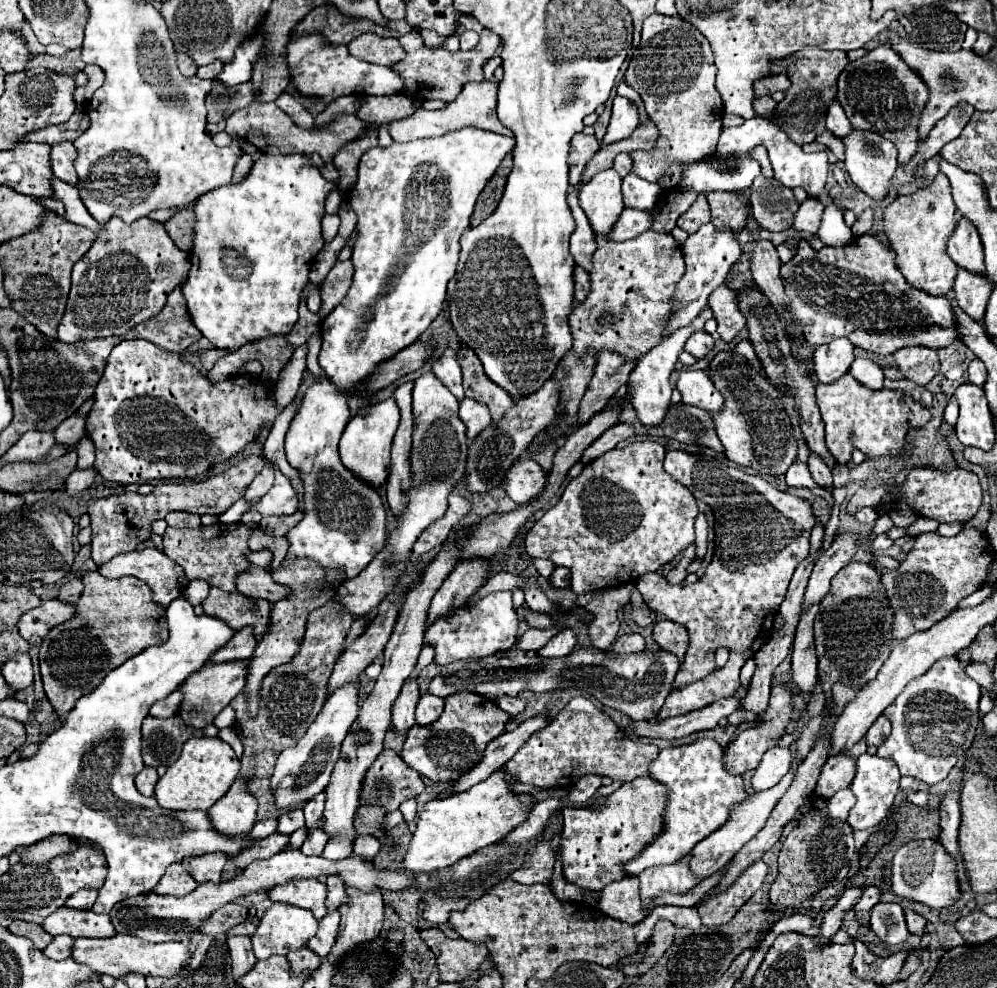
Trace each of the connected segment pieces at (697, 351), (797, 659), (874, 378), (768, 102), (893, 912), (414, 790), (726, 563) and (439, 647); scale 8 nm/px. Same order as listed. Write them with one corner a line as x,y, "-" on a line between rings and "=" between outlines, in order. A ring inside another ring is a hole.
695,332
695,334
691,334
689,342
685,344
685,350
689,354
693,354
695,358
705,358
713,350
713,346
715,346
715,340
713,340
711,334
=
819,602
801,614
793,640
793,680
801,692
811,692
817,684
817,654
813,640
813,622
819,612
=
855,358
849,374
867,388
883,388
883,380
885,380
883,370
877,362
873,362
869,358
=
761,96
761,98
755,98
755,102
753,102
757,116
773,116
775,106
777,106
777,102
771,96
=
879,902
871,910
871,930
887,948
905,944
909,930
905,926
903,908
895,902
=
385,750
367,770
361,800
377,802
387,812
397,810
405,800
421,794
421,776
409,768
393,750
=
671,450
665,456
665,472
713,510
715,556
703,578
685,588
679,584
669,586
657,572
645,574
637,582
649,608
665,614
689,632
689,654
685,656
685,664
679,668
673,686
695,684
695,680
699,680
697,684
701,690
693,692
693,700
697,698
695,704
681,704
681,708
679,704
673,704
671,692
657,716
657,722
687,714
685,710
699,710
699,706
735,694
737,686
740,686
743,664
753,658
773,632
773,618
785,600
791,576
799,562
809,554
809,536
815,524
809,502
777,490
761,476
717,464
717,460
707,456
-
719,646
729,650
729,664
725,664
723,672
715,670
715,652
=
491,592
475,604
463,604
439,616
425,632
425,644
435,648
435,664
445,666
455,660
485,658
517,644
519,616
515,614
511,592

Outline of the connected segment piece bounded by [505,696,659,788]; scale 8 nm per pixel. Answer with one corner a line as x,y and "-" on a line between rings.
573,698
563,712
549,720
545,730
539,730
507,764
505,770
515,774
519,782
539,788
571,788
585,774
601,774
611,780
631,782
639,776
649,776
649,764
657,758
659,748
647,742
619,738
619,726
587,698

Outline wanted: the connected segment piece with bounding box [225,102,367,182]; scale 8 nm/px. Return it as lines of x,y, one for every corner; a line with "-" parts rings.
273,102
271,104
251,104
245,106
243,110
237,110
235,114
231,114
227,120
227,134
237,134
241,138
245,138
247,142
251,142
253,146
257,146
263,154
319,154
323,158
323,168
321,174
329,180
329,182
337,182
339,180
339,172
333,166
333,158
335,154
349,142
361,138
367,130
367,124
361,122
357,116
353,114
343,114
339,118
335,118
335,122
331,122
329,126
321,128
321,130
301,130
293,124
293,120
289,116
285,116
283,110
279,110

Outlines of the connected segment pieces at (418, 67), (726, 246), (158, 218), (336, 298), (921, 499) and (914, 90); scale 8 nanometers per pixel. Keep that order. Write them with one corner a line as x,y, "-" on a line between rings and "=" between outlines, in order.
417,30
403,34
399,38
401,46
405,46
405,58
393,66
405,80
405,96
409,98
417,98
417,100
431,100
431,98
439,98
445,102
453,102
457,98
457,94
461,92
461,88
467,82
481,82
483,80
483,64
495,56
495,50
499,48
501,40
497,38
497,34
483,30
481,32
481,42
477,44
477,48
469,50
469,52
447,52
443,48
429,48
425,46
421,34
=
713,222
701,226
701,230
697,234
691,234
687,238
687,242
683,244
683,258
687,264
687,272
681,278
681,282
677,284
677,294
675,294
675,314
669,320
669,326
665,328
665,336
673,334
673,330
687,326
689,322
693,322
693,318
697,318
697,314
703,310
703,306
707,304
709,294
721,286
725,282
725,276
729,274
731,266
739,260
741,256
741,246
739,240
733,238
733,234
729,234
729,230
717,230
713,226
=
167,208
167,210
155,210
155,212
149,212
147,218
153,220
153,222
159,222
159,224
165,224
179,208
=
337,262
335,268
329,272
325,282
321,285
320,295
322,300
318,315
325,318
347,294
353,278
353,264
=
915,468
911,472
907,472
907,480
899,486
899,484
885,484
881,488
869,488
869,486
861,486
857,490
857,494
849,500
847,504
847,512
855,514
857,510
869,506
869,508
877,508
883,500
883,496
891,492
893,494
893,502
899,500
903,496
903,500
913,506
915,512
919,512
921,516
939,520
939,522
965,522
971,520
979,506
981,506
981,486
979,480
973,472
965,470
965,468
955,468
951,472
941,472
941,470
929,470
929,468
=
883,44
851,62
839,76
837,102
843,106
851,126
871,130
891,140
899,150
899,166
907,164
917,152
917,126
927,100
927,84
907,66
907,62
903,62
903,58
899,58
899,54
895,54
893,48
889,48
889,44

